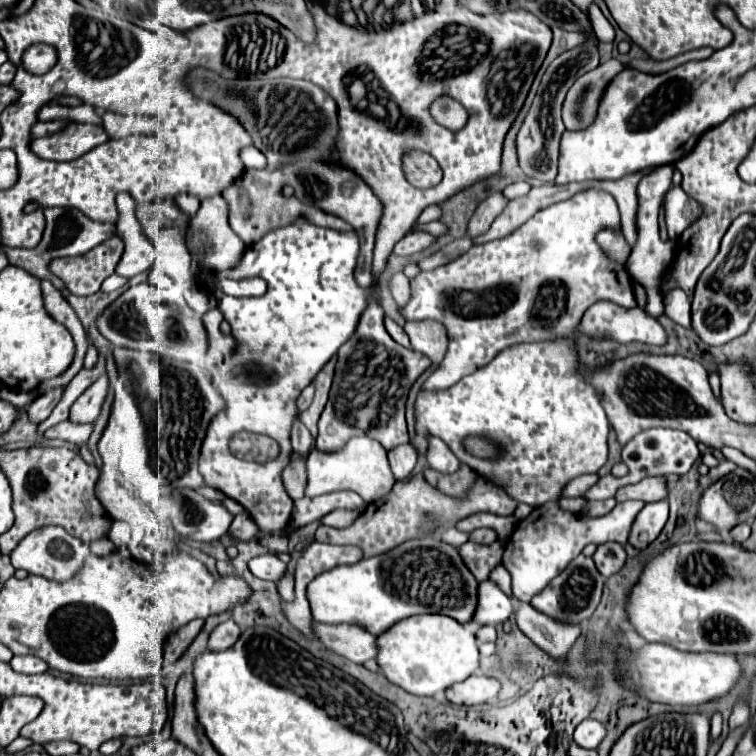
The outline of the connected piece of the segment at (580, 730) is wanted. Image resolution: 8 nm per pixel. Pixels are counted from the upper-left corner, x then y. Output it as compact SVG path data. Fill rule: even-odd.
M593 718L583 720L575 730L575 742L583 748L597 748L605 736L607 736L607 728Z

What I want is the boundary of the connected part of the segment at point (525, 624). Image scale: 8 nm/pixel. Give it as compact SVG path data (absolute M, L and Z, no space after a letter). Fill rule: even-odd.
M519 604L517 626L525 636L529 636L541 650L551 656L565 656L573 642L581 634L581 624L559 622L547 614L541 614L531 604Z

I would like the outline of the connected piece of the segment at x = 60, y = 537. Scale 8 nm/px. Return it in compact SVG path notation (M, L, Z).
M43 526L33 530L31 534L27 534L17 548L11 552L11 564L15 568L23 568L29 574L37 574L37 576L45 576L49 580L67 580L71 578L79 566L85 562L85 558L91 554L89 546L85 542L81 542L79 538L71 536L65 528L61 526Z

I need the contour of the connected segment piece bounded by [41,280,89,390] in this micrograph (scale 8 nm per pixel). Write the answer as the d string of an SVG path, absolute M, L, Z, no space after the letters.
M41 280L41 292L43 292L43 306L45 306L47 314L51 318L55 318L55 322L59 322L67 330L71 330L73 340L75 340L75 358L69 364L69 370L65 374L59 374L59 376L51 378L51 380L45 380L43 390L47 390L47 388L53 388L55 384L57 386L69 384L69 380L83 368L83 358L85 358L85 352L87 352L87 346L89 346L89 338L85 336L83 326L81 326L77 314L73 312L73 308L69 306L69 302L63 298L63 294L49 280Z

